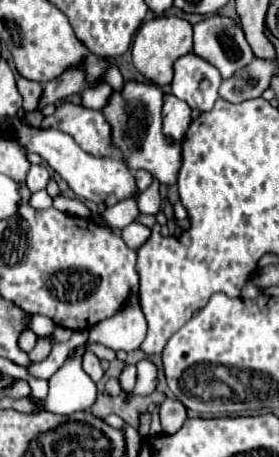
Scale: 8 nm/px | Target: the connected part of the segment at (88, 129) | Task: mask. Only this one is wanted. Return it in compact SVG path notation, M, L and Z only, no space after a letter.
M63 102L53 116L45 118L43 126L55 126L71 134L75 142L93 156L113 156L115 148L111 148L111 128L99 110Z

